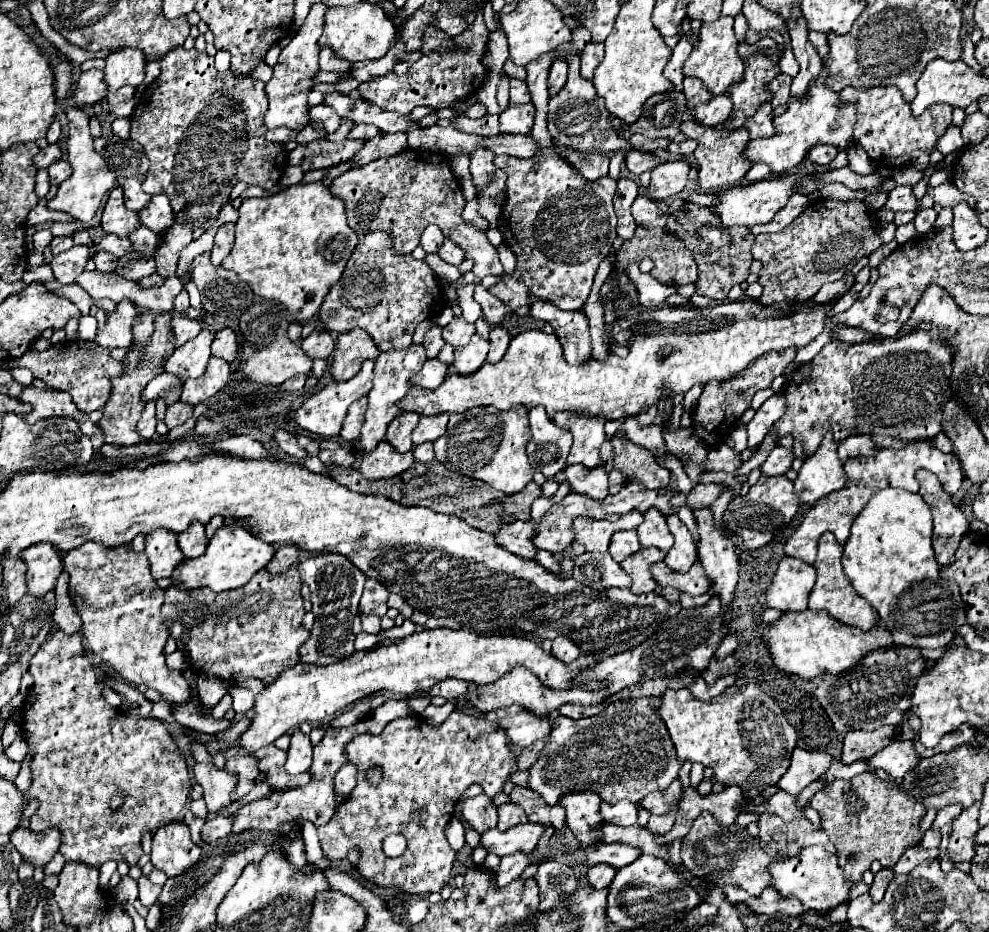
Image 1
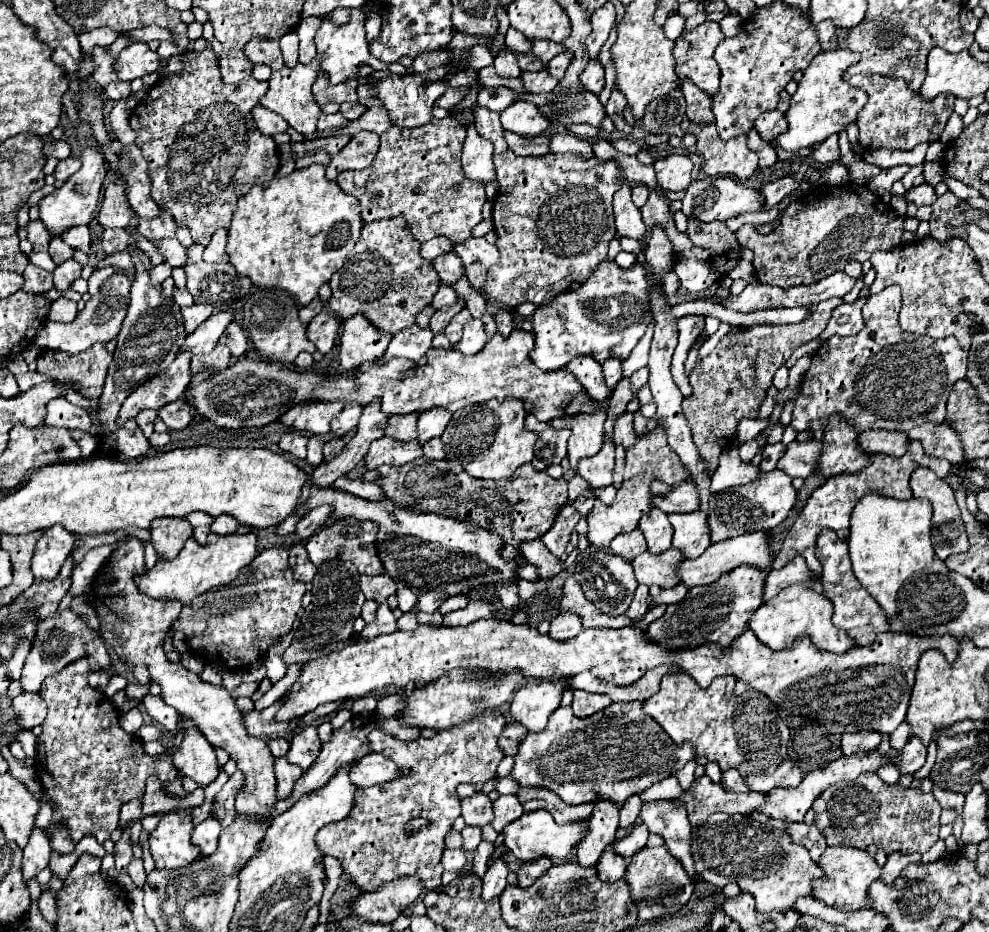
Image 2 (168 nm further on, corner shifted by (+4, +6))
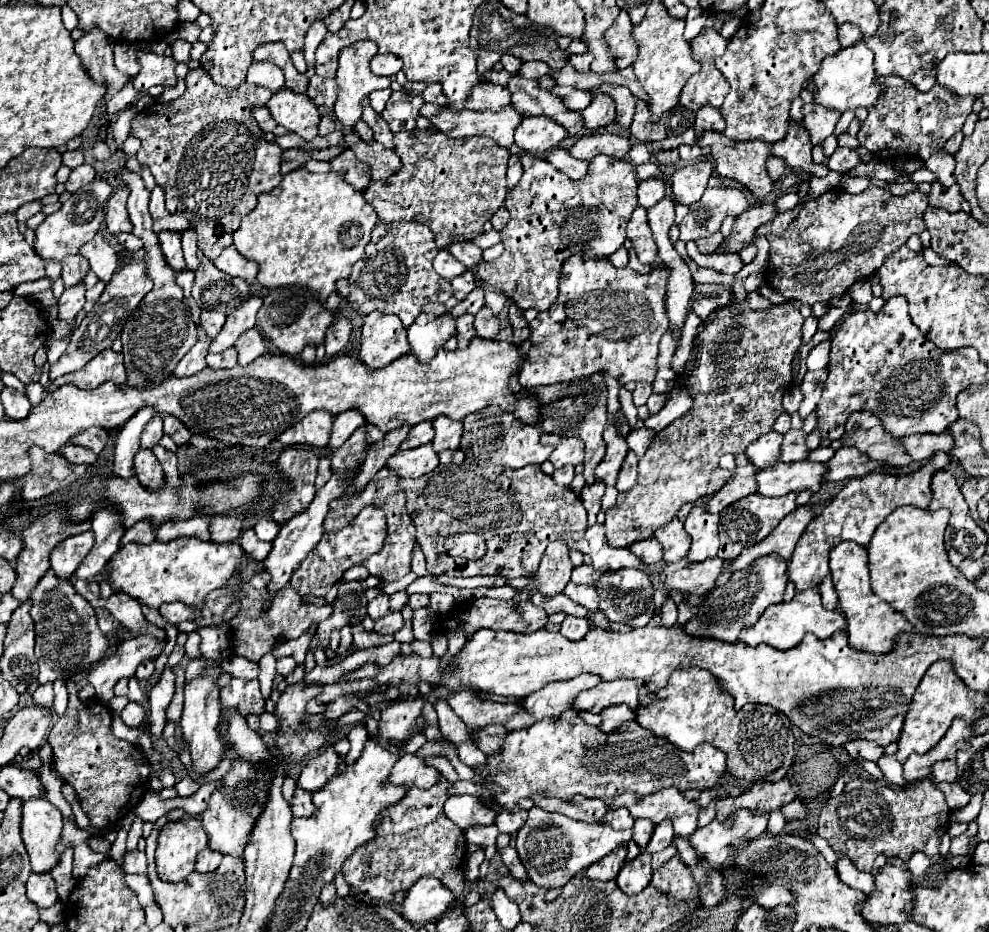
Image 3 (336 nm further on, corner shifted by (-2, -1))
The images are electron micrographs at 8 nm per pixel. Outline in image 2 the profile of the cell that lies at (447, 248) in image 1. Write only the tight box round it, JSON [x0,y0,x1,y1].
[434,251,464,287]

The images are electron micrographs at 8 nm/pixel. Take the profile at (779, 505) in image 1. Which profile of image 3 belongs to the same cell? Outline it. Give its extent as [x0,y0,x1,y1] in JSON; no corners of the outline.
[718,492,796,560]

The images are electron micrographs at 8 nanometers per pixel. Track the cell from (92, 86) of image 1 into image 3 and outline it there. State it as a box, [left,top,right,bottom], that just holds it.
[114,42,138,78]

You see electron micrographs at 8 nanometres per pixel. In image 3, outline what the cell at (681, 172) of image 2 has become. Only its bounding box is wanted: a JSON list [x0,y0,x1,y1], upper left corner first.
[670,160,712,204]

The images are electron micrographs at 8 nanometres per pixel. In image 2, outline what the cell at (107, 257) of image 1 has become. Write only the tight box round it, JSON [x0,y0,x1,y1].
[102,229,128,253]

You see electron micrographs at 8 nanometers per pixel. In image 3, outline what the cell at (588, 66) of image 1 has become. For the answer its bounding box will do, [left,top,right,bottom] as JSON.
[582,94,616,128]

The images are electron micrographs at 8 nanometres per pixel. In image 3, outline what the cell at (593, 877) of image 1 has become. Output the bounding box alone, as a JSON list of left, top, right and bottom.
[616,852,652,894]

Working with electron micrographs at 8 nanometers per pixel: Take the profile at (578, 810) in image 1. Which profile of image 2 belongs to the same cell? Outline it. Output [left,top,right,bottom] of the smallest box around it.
[576,801,618,867]

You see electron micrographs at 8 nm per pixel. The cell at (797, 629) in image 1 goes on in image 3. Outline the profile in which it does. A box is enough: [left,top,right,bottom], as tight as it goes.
[740,588,846,650]

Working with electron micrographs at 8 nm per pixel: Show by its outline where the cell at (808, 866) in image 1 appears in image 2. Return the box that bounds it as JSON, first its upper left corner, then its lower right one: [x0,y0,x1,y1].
[814,847,882,911]

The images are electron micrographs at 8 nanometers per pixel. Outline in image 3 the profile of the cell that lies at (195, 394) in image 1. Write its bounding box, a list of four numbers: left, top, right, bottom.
[206,348,236,368]

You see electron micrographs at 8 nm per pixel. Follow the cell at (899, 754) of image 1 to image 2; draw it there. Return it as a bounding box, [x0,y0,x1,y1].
[898,737,928,773]

